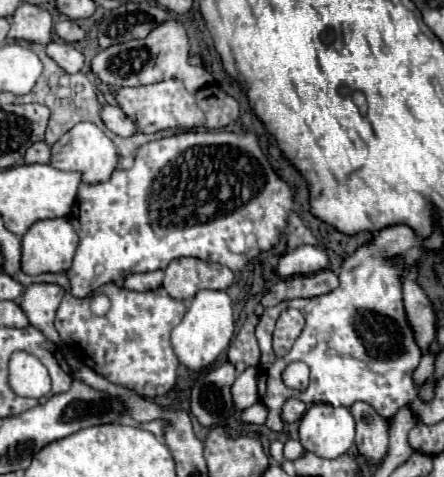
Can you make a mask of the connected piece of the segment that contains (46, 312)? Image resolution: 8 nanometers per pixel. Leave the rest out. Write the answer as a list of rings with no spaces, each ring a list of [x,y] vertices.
[[[32,284],[26,288],[26,294],[20,300],[22,308],[28,314],[30,324],[42,330],[46,338],[50,338],[58,346],[64,346],[64,342],[60,340],[54,328],[54,314],[62,296],[64,296],[64,288],[60,284]]]

